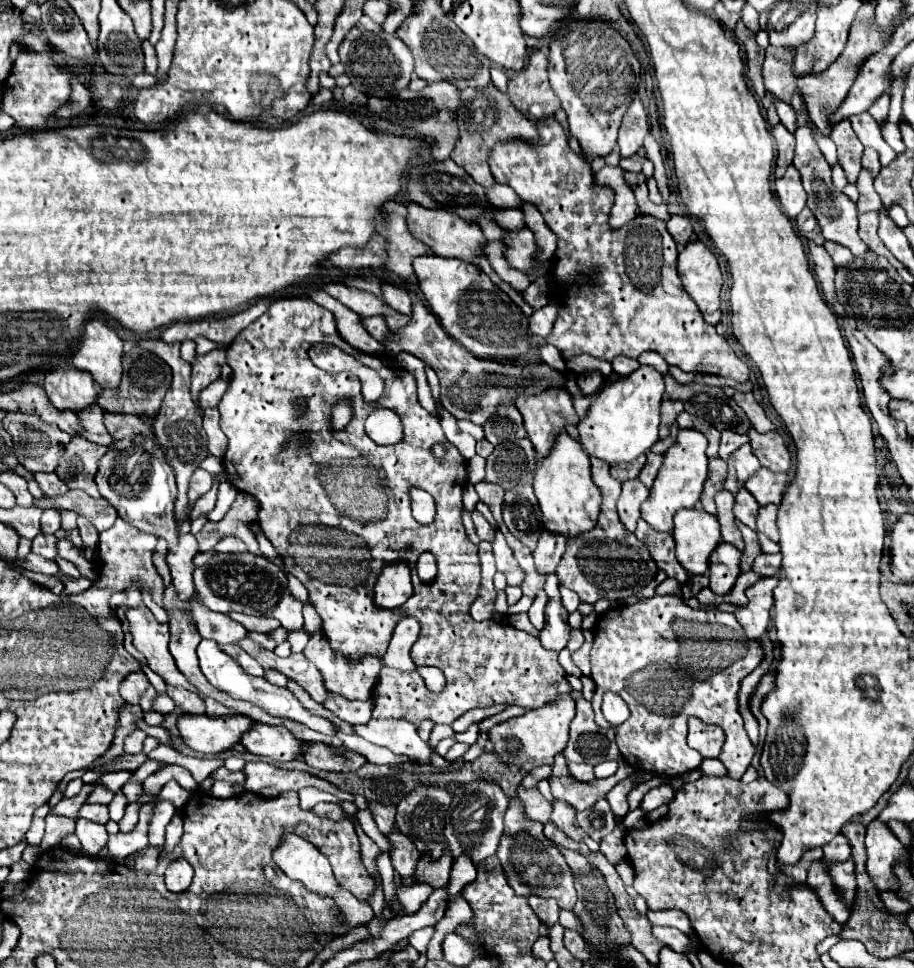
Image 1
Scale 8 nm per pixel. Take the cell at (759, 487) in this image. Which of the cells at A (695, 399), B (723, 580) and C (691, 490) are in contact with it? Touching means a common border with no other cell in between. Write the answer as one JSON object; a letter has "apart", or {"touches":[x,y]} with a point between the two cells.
{"A":"apart","B":"apart","C":"apart"}

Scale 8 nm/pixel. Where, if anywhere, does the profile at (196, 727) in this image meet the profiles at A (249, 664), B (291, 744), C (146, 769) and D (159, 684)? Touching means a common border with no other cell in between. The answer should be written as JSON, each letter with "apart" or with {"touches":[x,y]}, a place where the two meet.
{"A":"apart","B":{"touches":[244,731]},"C":"apart","D":"apart"}

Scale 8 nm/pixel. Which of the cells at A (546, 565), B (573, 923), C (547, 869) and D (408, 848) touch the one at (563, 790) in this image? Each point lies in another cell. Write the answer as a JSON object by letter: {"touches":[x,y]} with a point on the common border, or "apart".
{"A":"apart","B":"apart","C":"apart","D":"apart"}

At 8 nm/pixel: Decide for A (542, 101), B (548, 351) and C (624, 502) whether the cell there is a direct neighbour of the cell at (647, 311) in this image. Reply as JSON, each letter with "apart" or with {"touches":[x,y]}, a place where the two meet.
{"A":{"touches":[543,118]},"B":{"touches":[557,349]},"C":"apart"}

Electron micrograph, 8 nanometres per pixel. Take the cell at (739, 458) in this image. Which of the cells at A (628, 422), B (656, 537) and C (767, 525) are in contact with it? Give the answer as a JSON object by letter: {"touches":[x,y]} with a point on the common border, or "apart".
{"A":"apart","B":"apart","C":"apart"}

